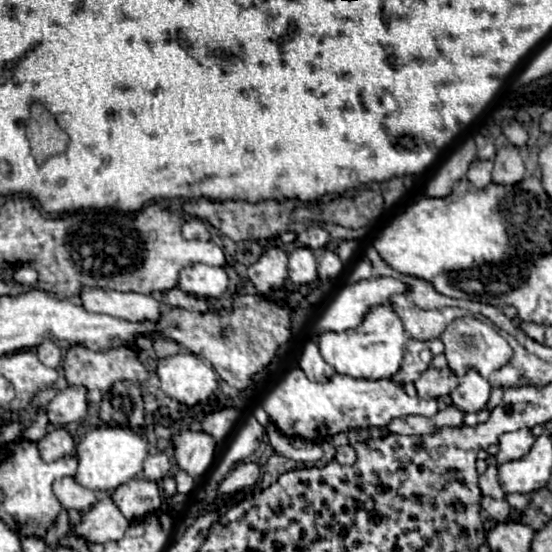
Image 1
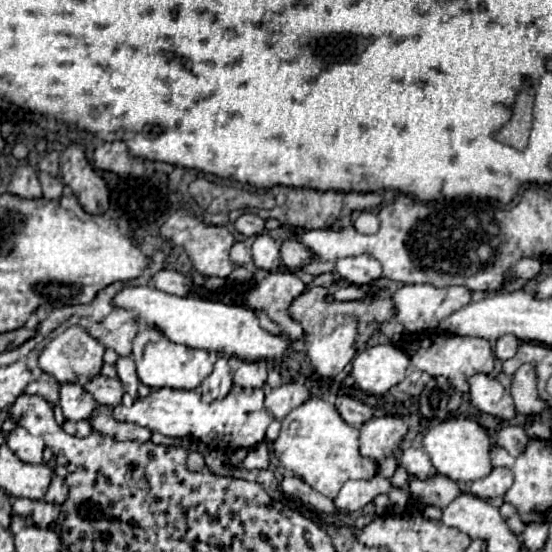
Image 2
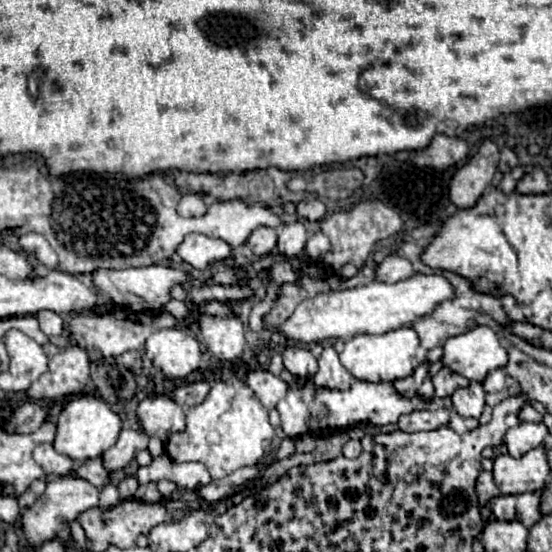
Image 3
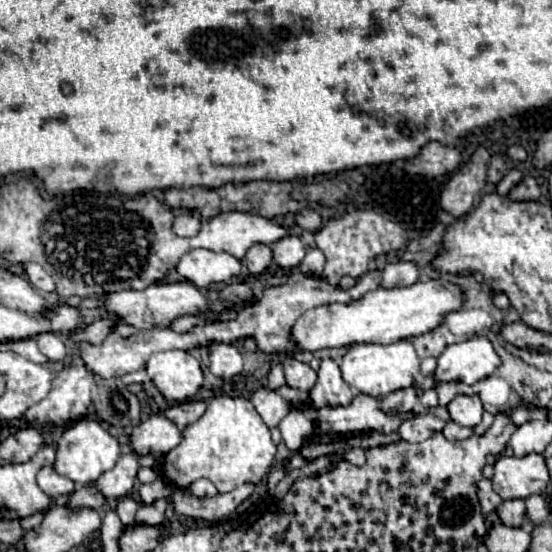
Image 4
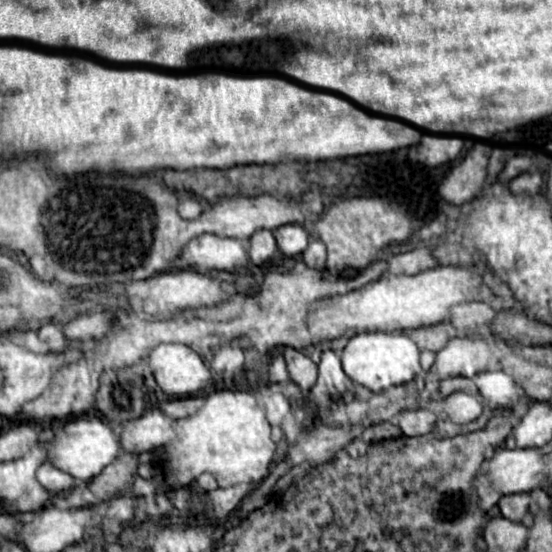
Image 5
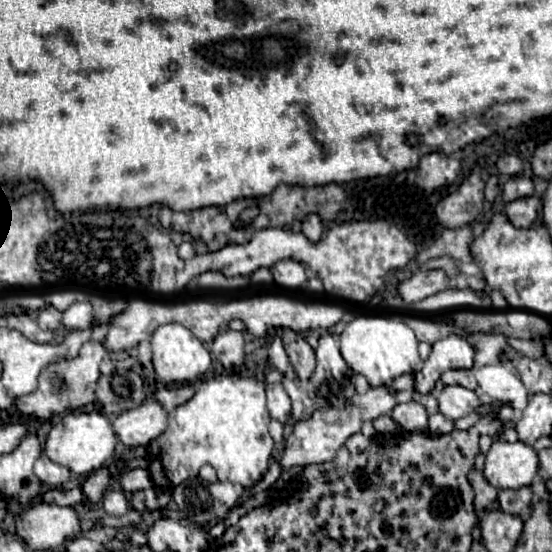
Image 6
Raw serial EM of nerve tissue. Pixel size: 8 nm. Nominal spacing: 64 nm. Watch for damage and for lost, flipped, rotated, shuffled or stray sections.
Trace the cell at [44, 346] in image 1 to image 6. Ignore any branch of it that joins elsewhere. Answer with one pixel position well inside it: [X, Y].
[49, 318]

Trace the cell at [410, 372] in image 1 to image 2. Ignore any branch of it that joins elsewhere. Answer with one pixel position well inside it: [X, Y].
[125, 372]

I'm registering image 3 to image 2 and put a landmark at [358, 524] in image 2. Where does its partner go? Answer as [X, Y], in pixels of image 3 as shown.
[187, 506]

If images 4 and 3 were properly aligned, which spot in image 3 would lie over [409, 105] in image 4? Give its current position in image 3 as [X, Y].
[420, 96]

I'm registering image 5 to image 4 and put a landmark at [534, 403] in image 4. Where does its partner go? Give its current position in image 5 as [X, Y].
[535, 396]

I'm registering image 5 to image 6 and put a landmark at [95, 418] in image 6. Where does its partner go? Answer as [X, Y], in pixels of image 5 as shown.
[96, 426]

